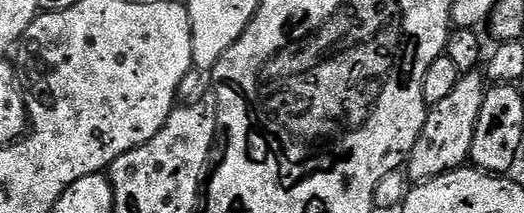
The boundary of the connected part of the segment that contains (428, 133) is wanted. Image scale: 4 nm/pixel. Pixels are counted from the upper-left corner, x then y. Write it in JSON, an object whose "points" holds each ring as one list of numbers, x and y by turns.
{"points":[[481,71,468,72,459,75,456,87,442,101,429,105,420,138,416,138,416,146,412,146,410,159,404,165,405,175,411,181,431,180,469,161,472,134,476,134,476,122,480,122,480,106,484,106,487,87,488,81]]}

